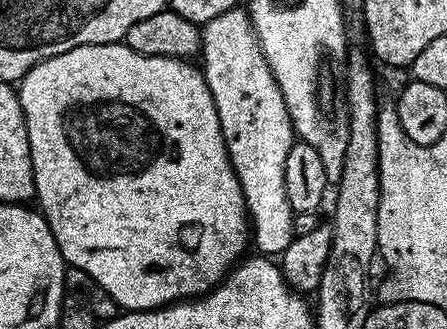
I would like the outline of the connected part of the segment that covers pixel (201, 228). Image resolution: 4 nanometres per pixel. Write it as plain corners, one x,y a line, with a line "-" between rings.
123,42
86,44
41,61
28,70
17,84
29,134
37,204
51,227
63,259
70,267
85,270
85,274
89,274
89,278
93,278
93,282
97,282
97,286
101,286
101,290
105,290
105,294
109,294
120,309
128,312
150,312
180,300
207,295
223,283
227,273
248,251
247,244
249,248
247,203
243,200
237,174
231,168
225,138
221,134
221,122
217,118
217,106
202,71
191,64
194,63
190,59
177,56
146,56
128,48

